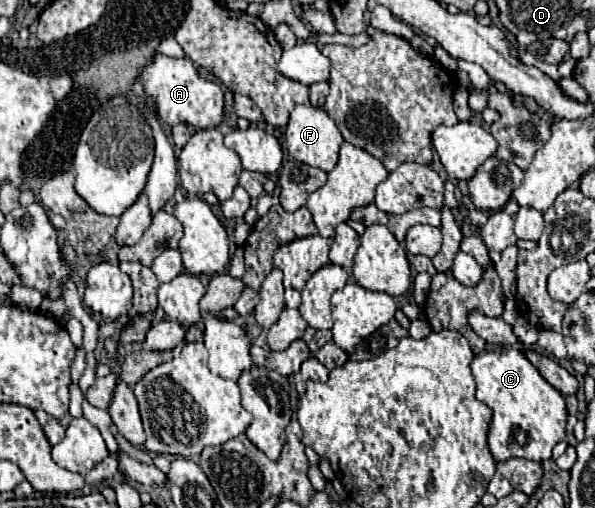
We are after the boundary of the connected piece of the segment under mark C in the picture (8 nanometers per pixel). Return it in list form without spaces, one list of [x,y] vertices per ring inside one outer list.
[[[509,345],[475,355],[471,371],[477,383],[475,397],[493,409],[487,441],[495,461],[505,461],[509,457],[531,461],[551,459],[551,449],[559,441],[565,441],[567,409],[563,395],[539,375],[519,349]]]

